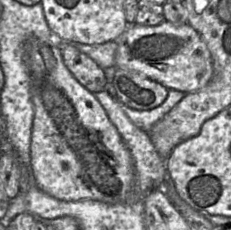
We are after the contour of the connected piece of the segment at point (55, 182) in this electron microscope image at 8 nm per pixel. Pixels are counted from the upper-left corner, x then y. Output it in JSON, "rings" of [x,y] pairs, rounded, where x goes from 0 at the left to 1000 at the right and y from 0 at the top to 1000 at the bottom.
{"rings":[[[130,165],[108,191],[130,391],[152,496],[134,587],[134,730],[156,804],[268,874],[420,870],[528,883],[576,817],[584,757],[567,665],[502,548],[411,413],[372,387],[277,274],[255,183]]]}

